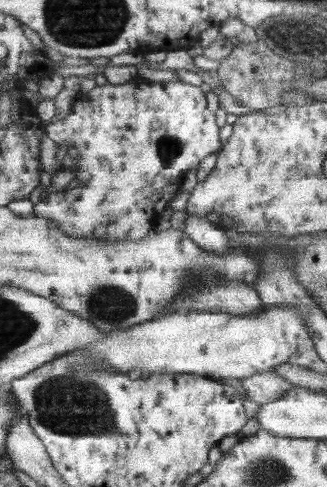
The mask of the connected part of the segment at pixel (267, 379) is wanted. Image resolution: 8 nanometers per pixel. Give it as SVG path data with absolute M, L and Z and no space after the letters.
M275 371L241 378L241 382L249 400L260 406L283 398L291 389L295 388L285 377L275 374Z

